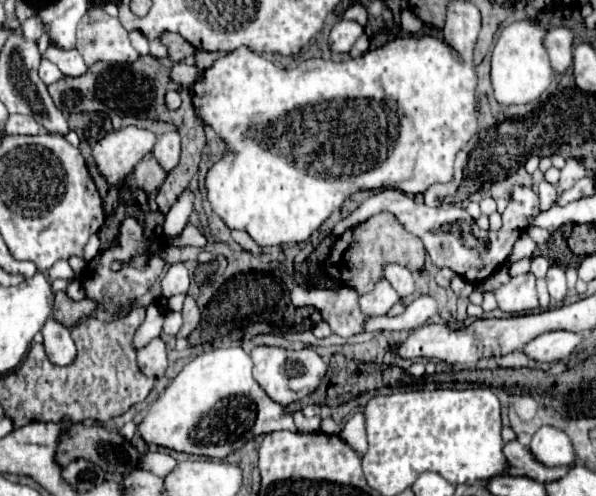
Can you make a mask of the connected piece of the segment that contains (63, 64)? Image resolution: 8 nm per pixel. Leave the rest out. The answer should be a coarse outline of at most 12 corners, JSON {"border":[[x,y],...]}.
{"border":[[50,43],[44,59],[68,77],[78,77],[86,65],[76,49]]}

